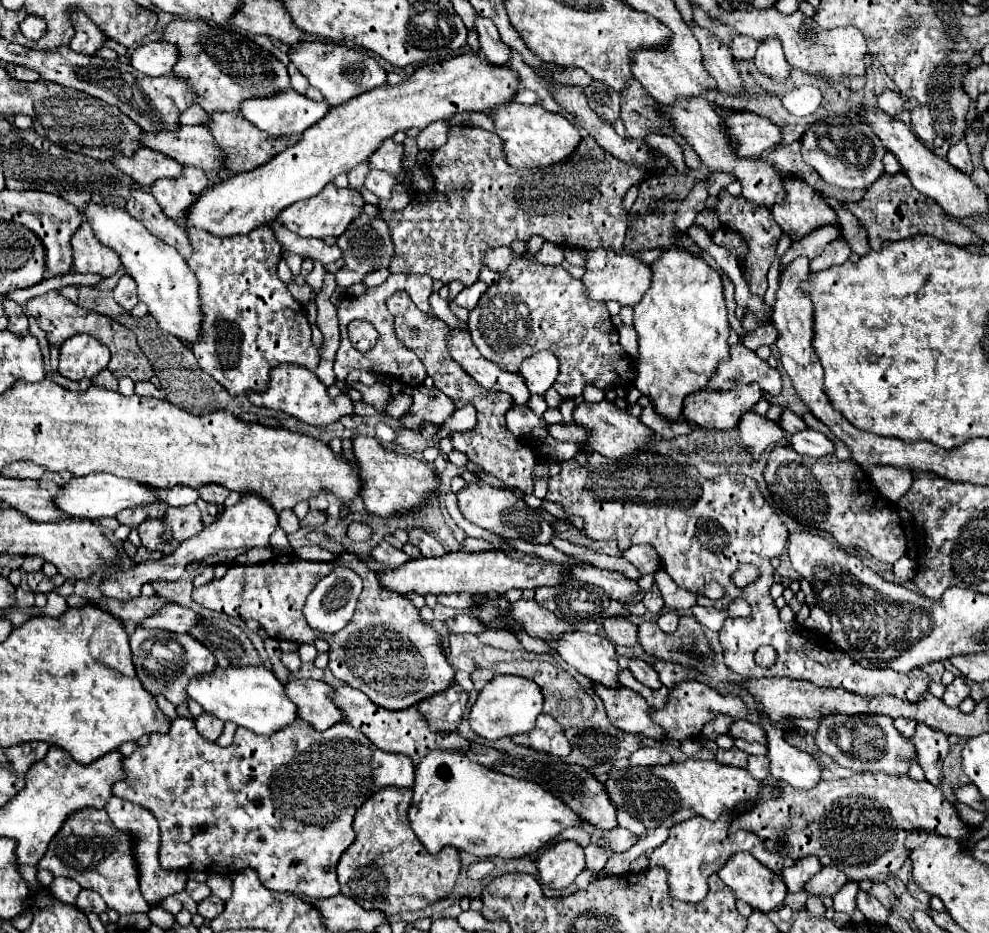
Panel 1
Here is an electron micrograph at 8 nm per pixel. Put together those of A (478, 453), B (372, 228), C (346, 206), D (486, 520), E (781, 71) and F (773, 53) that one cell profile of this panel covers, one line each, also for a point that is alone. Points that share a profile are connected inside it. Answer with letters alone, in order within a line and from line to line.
A
B
C
D
E F

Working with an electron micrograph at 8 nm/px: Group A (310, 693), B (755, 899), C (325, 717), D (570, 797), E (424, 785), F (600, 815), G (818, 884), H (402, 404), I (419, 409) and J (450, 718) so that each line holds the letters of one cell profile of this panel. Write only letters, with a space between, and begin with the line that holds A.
A C
B
D F
E
G
H
I
J

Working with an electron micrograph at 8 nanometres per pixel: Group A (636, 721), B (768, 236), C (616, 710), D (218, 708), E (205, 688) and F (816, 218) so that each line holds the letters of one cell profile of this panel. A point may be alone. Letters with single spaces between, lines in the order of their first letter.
A C
B
D E
F

